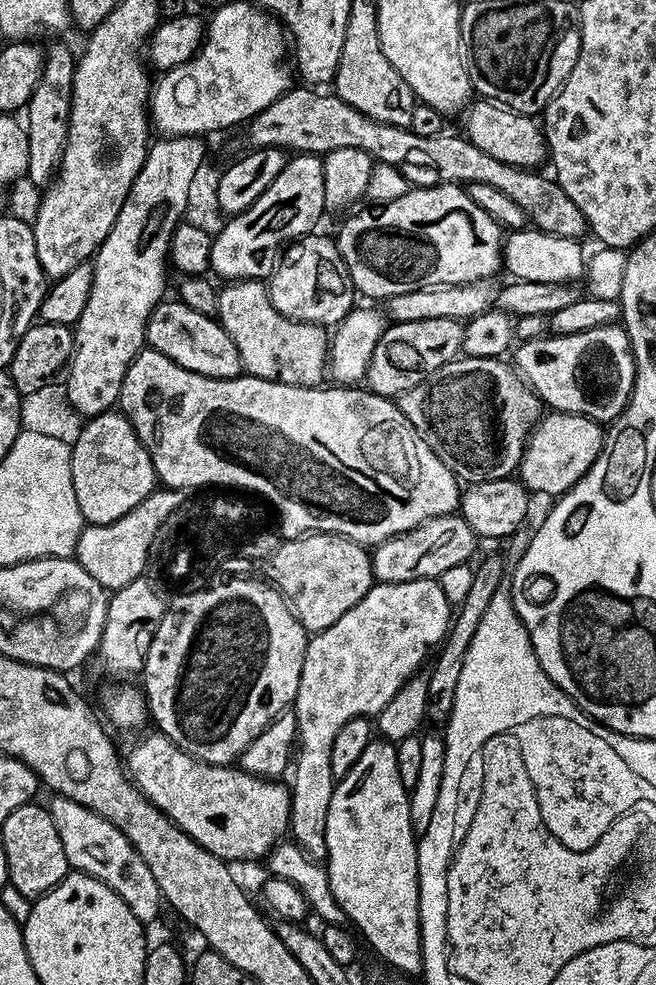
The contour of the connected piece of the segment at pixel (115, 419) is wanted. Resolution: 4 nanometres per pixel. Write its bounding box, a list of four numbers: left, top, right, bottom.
[70,410,158,524]

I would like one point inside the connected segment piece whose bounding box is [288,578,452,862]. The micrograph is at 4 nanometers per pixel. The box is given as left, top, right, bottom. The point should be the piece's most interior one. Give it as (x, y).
(355, 667)

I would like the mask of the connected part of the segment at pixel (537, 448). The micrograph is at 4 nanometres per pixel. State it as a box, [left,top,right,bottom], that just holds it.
[518,411,605,498]

